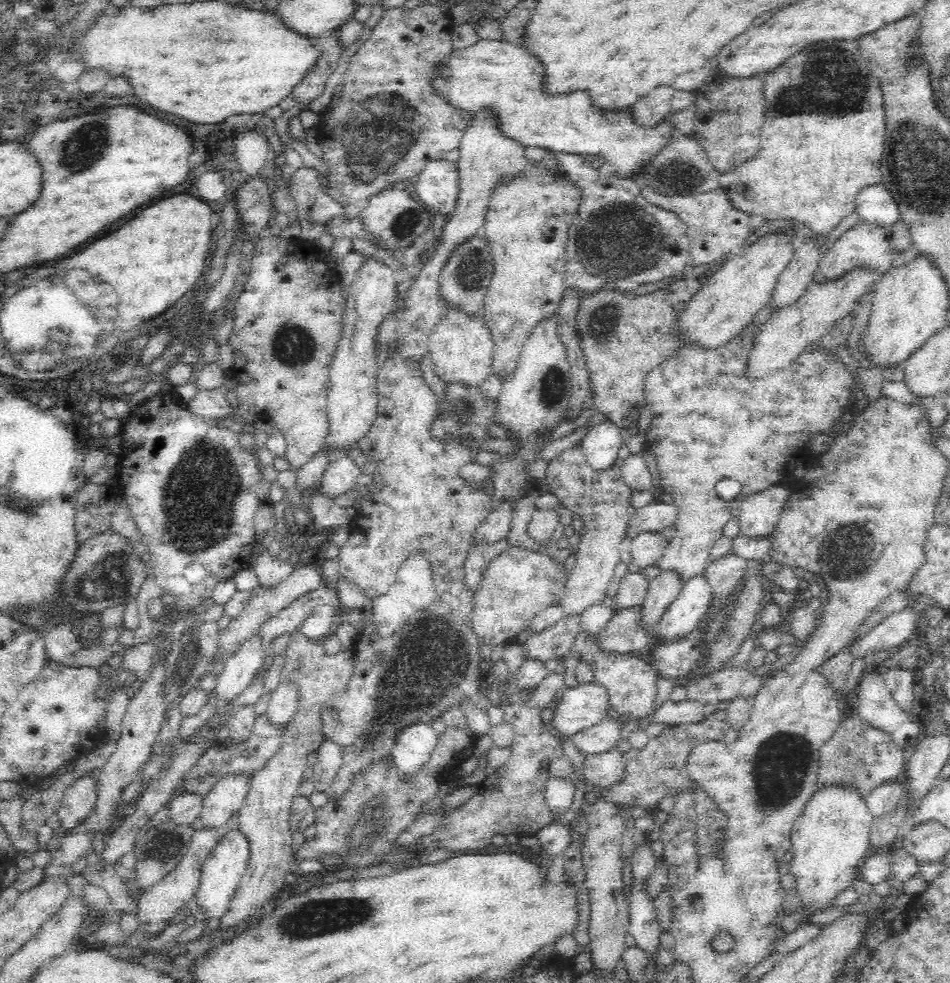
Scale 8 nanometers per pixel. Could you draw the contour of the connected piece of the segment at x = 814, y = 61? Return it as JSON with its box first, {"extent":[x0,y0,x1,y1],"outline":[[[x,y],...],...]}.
{"extent":[726,40,884,236],"outline":[[[828,40],[810,48],[806,46],[780,68],[768,71],[763,77],[766,122],[762,128],[762,148],[744,166],[733,170],[735,177],[726,188],[728,203],[748,218],[760,216],[765,222],[796,222],[806,226],[814,236],[829,235],[841,220],[854,212],[858,192],[882,180],[880,160],[884,152],[884,108],[880,86],[876,78],[870,76],[858,44],[848,40]]]}

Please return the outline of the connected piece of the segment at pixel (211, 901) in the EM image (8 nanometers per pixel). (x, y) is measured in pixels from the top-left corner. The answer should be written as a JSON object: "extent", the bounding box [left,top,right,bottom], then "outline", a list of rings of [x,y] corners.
{"extent":[194,829,250,919],"outline":[[[240,829],[226,830],[201,866],[200,886],[194,896],[194,902],[204,907],[208,917],[220,919],[229,909],[236,887],[247,869],[249,858],[250,843],[247,836]]]}

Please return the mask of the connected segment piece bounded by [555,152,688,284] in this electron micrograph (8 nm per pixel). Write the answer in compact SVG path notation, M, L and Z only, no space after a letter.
M556 153L555 154L559 166L566 175L569 175L571 180L574 182L574 186L579 188L580 191L580 204L578 204L578 210L576 214L576 225L577 225L577 234L576 234L576 259L582 262L585 266L585 272L593 274L594 276L600 276L606 281L607 284L611 284L617 278L630 278L636 283L654 283L658 280L669 280L677 279L681 276L682 270L686 266L688 258L688 235L686 234L686 225L676 217L676 215L650 204L641 193L641 188L638 187L634 181L630 181L628 178L617 178L617 177L603 177L597 174L597 171L589 164L584 163L583 160L578 155L570 155L565 153Z

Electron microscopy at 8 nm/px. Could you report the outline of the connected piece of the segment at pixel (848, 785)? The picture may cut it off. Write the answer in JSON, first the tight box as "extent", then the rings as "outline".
{"extent":[816,713,906,800],"outline":[[[855,713],[848,714],[842,719],[841,725],[837,726],[832,738],[820,749],[816,794],[826,792],[826,790],[829,790],[829,792],[830,790],[855,790],[860,799],[865,800],[872,790],[894,783],[896,777],[904,770],[905,762],[906,755],[892,740],[892,737],[873,726],[864,725]]]}

